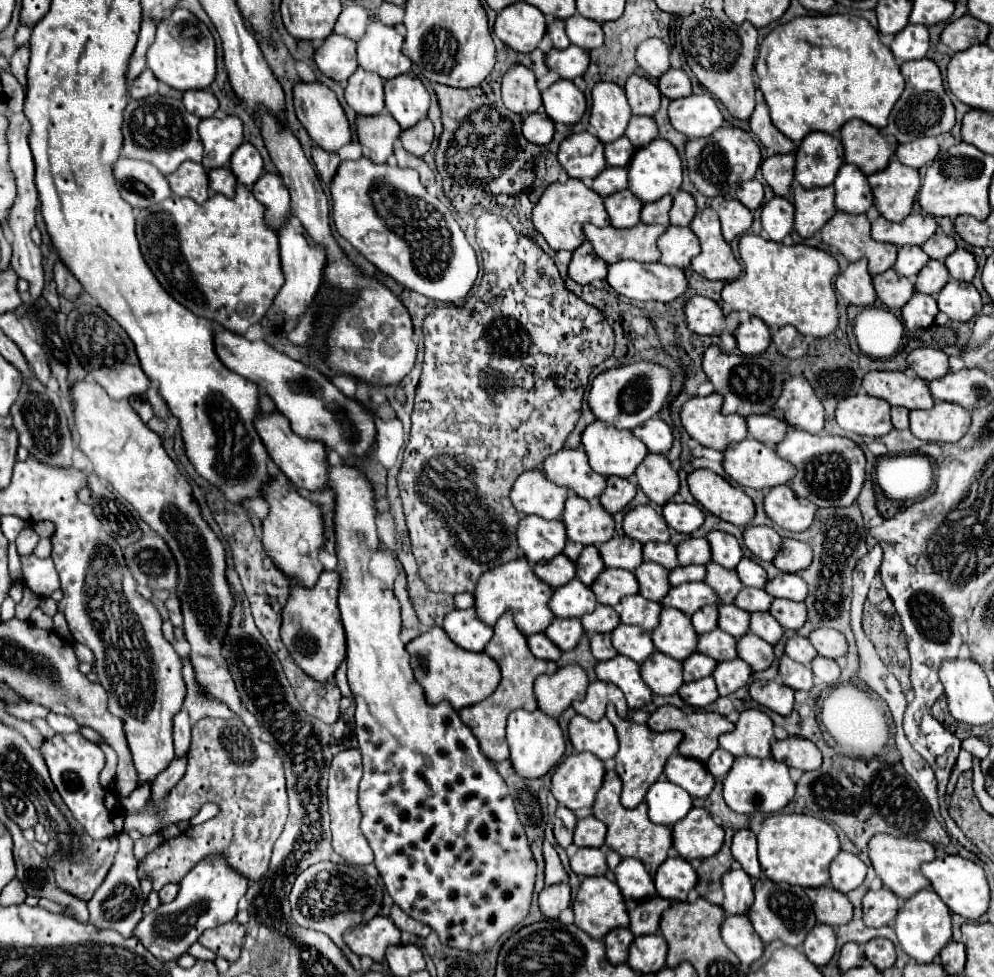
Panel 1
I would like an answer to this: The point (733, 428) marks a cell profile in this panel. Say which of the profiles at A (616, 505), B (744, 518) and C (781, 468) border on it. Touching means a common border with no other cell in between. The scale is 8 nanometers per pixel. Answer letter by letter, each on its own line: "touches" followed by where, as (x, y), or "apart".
A: apart
B: apart
C: touches (735, 442)

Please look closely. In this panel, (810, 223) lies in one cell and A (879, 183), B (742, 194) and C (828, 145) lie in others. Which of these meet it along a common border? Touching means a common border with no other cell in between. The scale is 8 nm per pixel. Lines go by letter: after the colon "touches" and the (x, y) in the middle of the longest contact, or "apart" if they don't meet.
A: apart
B: apart
C: touches (815, 187)

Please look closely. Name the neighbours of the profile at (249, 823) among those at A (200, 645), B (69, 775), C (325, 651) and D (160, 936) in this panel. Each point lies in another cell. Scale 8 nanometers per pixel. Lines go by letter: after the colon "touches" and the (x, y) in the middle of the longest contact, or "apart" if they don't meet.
A: touches (242, 721)
B: touches (122, 823)
C: apart
D: touches (226, 861)

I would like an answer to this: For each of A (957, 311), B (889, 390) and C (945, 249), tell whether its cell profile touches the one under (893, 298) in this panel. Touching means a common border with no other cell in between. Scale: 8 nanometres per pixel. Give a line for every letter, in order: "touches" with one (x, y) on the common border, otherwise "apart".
A: apart
B: apart
C: apart

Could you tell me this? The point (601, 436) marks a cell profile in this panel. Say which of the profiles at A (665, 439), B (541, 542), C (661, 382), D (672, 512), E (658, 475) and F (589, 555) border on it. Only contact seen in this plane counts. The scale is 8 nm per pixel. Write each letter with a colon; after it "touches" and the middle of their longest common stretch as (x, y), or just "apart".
A: touches (640, 440)
B: apart
C: touches (613, 426)
D: apart
E: touches (639, 465)
F: apart

